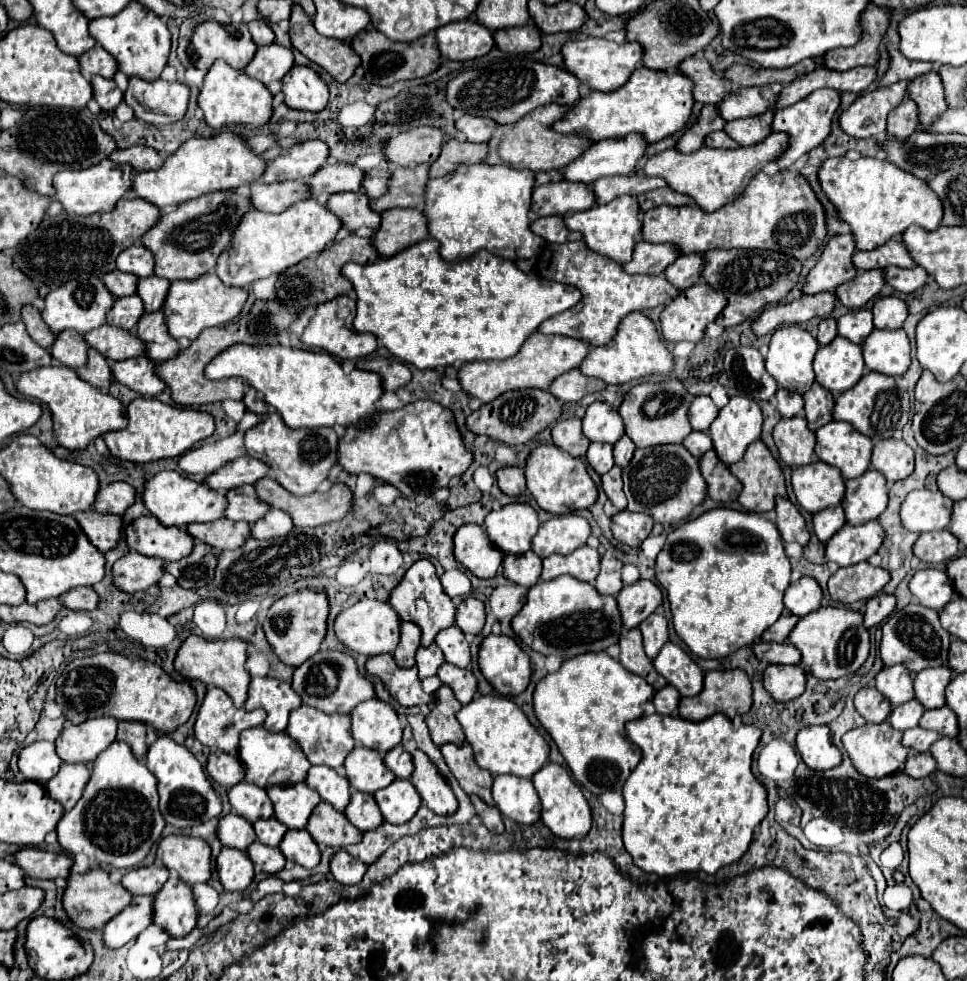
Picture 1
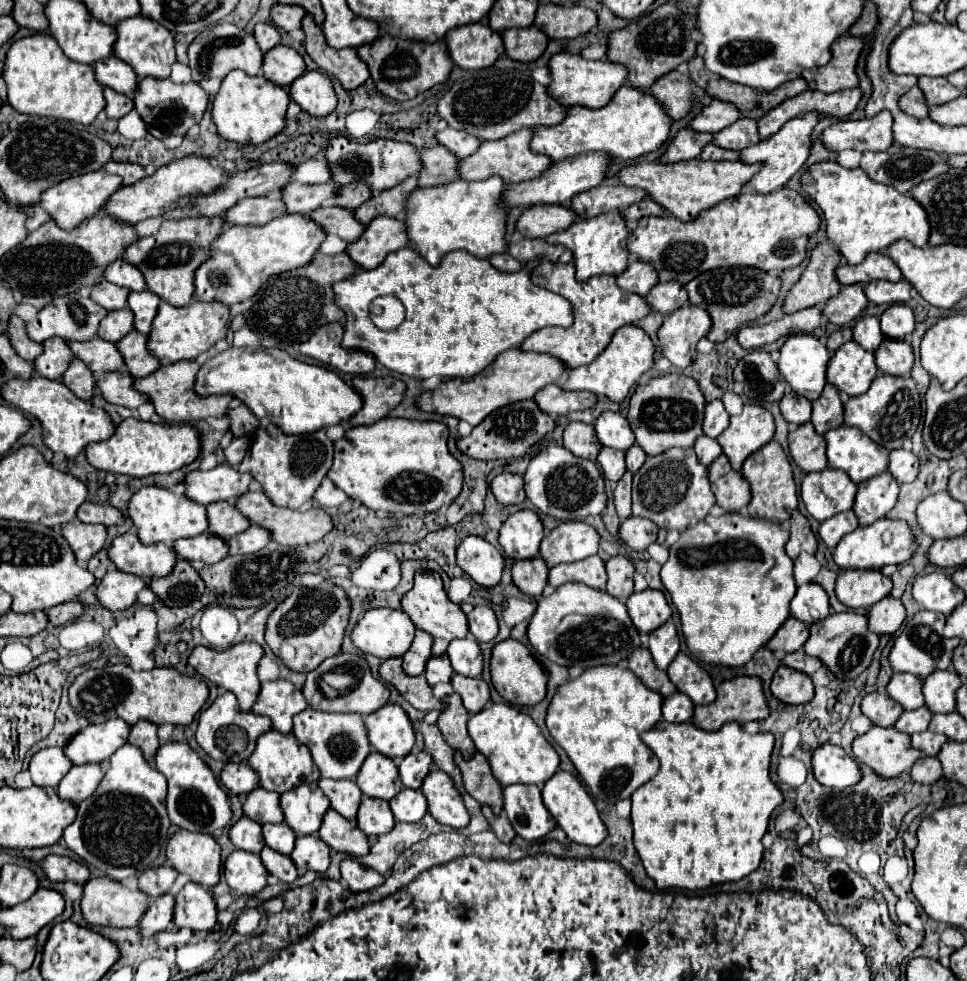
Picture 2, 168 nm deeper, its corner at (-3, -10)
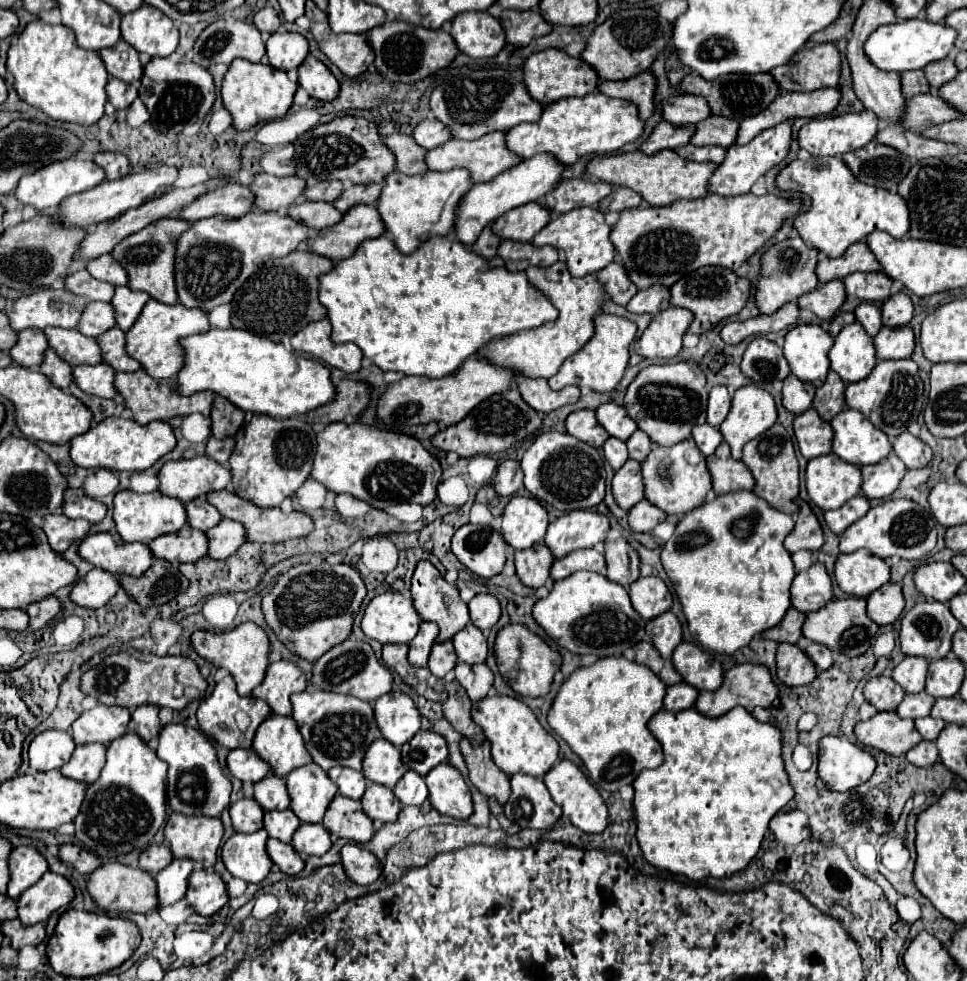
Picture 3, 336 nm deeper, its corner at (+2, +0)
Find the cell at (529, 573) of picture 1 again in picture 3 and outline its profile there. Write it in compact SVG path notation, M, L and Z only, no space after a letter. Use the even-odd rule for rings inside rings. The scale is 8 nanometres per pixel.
M543 542L527 550L515 550L517 576L527 588L539 588L547 582L551 562L553 556L549 554L549 548L543 546Z

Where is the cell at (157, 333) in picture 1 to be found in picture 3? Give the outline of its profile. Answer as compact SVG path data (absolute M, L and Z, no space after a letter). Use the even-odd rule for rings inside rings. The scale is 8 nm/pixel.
M113 326L111 330L107 330L107 334L97 338L101 352L103 352L103 360L113 366L119 372L133 372L139 370L141 364L131 358L125 350L125 332L119 326Z

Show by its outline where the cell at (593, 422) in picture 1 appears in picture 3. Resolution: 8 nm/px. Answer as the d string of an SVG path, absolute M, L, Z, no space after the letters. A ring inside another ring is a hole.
M615 402L601 404L601 406L595 410L595 416L597 416L597 422L599 422L599 424L609 432L609 436L613 436L613 438L627 440L627 438L637 430L637 424L633 422L633 418L625 412L623 406L617 406Z

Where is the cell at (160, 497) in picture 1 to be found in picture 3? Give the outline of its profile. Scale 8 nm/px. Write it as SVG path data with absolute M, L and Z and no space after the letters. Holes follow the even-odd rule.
M119 490L113 500L113 520L115 530L125 542L151 542L153 538L169 532L177 532L187 524L187 510L179 498L169 498L157 492L133 492L133 490Z

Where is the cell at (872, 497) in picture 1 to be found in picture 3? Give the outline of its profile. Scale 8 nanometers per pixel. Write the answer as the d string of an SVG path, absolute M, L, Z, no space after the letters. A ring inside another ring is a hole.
M889 454L889 458L885 458L877 464L863 466L861 468L861 472L863 472L863 484L861 484L863 494L869 500L891 496L897 490L905 470L907 470L905 464L895 454Z

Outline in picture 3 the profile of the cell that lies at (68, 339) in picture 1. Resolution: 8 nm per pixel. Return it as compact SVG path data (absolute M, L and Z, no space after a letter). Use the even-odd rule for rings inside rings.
M31 328L31 330L19 332L17 346L13 346L9 356L13 358L15 364L27 366L27 368L37 368L37 366L41 366L43 354L47 348L49 348L49 344L47 344L45 332Z

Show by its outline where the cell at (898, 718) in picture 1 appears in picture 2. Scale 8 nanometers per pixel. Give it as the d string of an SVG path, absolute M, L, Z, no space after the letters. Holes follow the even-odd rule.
M922 706L922 708L916 708L916 710L910 710L910 712L904 712L898 722L894 724L900 732L906 732L906 734L914 734L914 732L924 732L928 728L932 720L932 712Z

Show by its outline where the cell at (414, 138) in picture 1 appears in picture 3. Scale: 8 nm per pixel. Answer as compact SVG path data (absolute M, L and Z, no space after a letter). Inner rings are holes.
M339 116L301 134L295 140L295 168L297 176L307 184L317 184L323 180L341 180L347 184L381 184L391 172L397 170L395 156L385 146L377 126L365 118L355 116Z

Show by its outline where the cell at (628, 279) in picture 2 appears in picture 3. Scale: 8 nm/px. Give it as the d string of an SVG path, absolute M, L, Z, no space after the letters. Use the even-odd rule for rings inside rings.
M611 262L609 266L605 266L603 270L597 272L597 278L603 282L607 294L617 304L625 306L637 294L637 286L631 282L631 278L627 276L627 270L621 262Z

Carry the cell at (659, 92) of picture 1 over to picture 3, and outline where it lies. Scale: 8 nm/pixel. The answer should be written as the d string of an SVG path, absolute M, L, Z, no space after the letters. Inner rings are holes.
M595 92L595 94L583 96L583 98L563 98L563 100L551 102L549 106L545 106L539 122L523 122L523 124L517 124L515 128L511 128L507 132L507 146L511 146L511 150L517 152L517 156L521 156L521 158L531 158L541 152L551 152L563 164L575 164L579 158L603 156L603 154L617 152L625 144L635 142L643 134L643 128L645 128L645 122L639 118L639 110L633 102Z

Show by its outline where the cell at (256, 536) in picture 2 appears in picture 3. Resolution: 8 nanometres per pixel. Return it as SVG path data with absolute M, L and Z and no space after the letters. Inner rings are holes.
M223 518L219 526L205 532L209 538L209 556L211 558L227 558L233 554L241 544L247 542L245 526L241 522Z

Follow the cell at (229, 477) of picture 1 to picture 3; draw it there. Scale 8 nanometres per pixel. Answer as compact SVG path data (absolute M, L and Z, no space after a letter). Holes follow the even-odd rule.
M195 456L189 460L167 462L159 472L159 480L161 494L189 502L213 492L205 488L227 488L231 484L231 470L209 456Z

